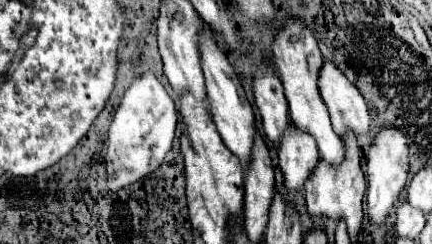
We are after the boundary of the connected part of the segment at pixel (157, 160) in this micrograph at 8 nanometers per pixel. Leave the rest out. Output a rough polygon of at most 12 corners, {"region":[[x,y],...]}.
{"region":[[153,73],[125,91],[107,141],[111,191],[159,169],[177,109]]}

